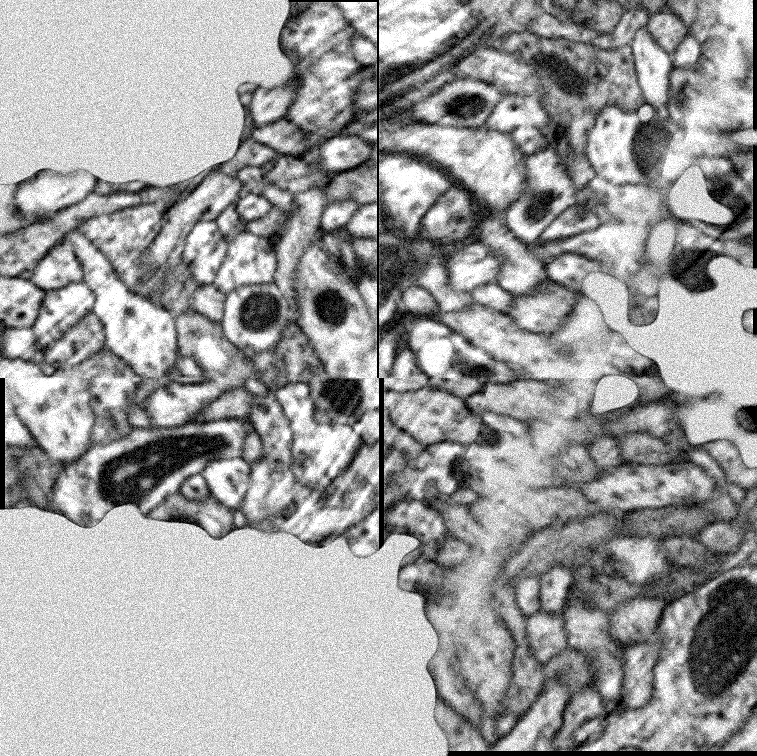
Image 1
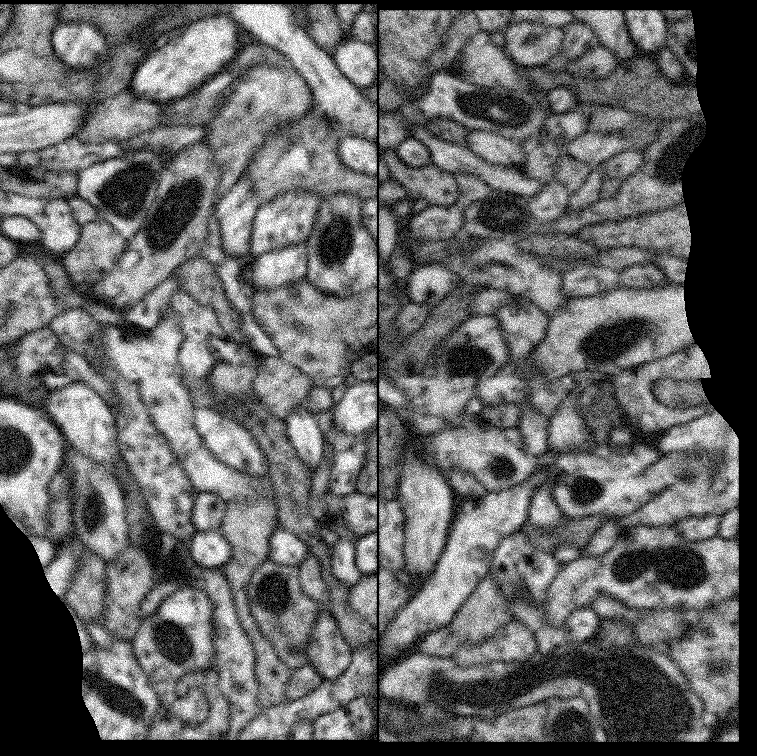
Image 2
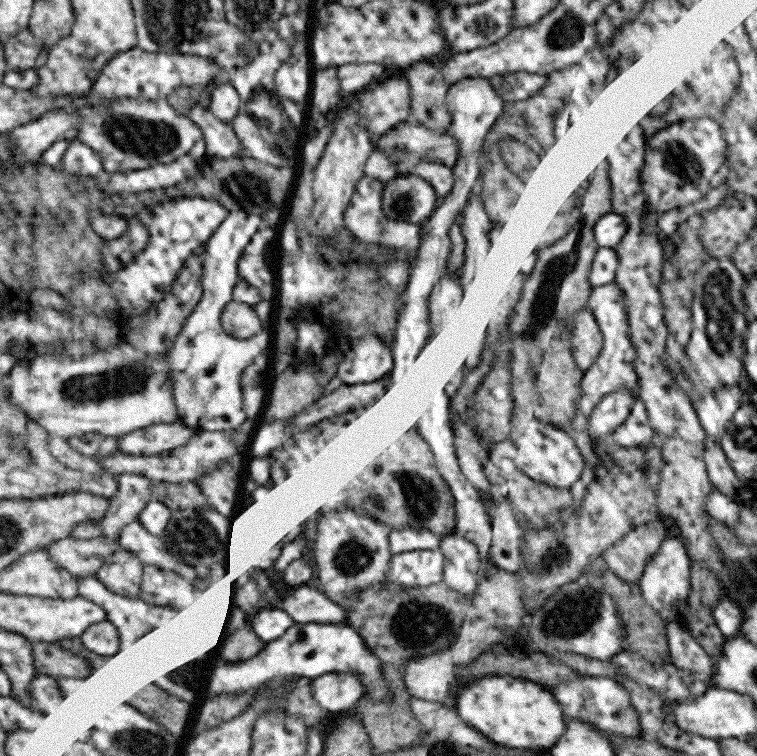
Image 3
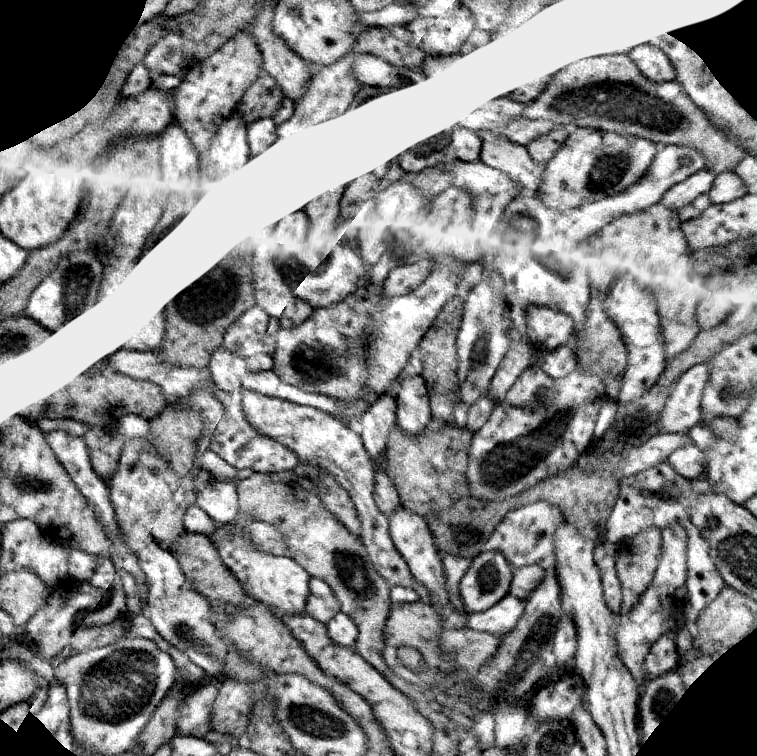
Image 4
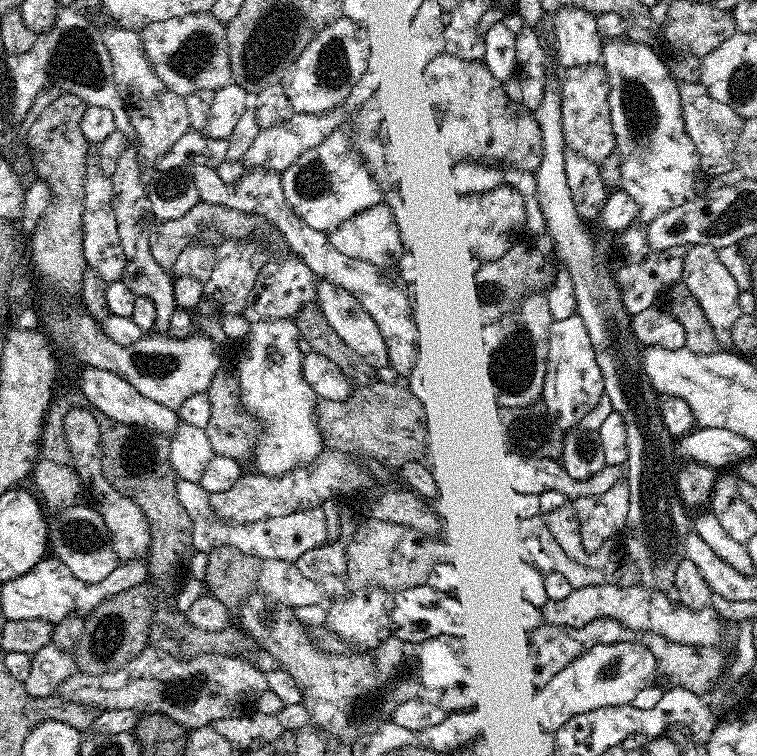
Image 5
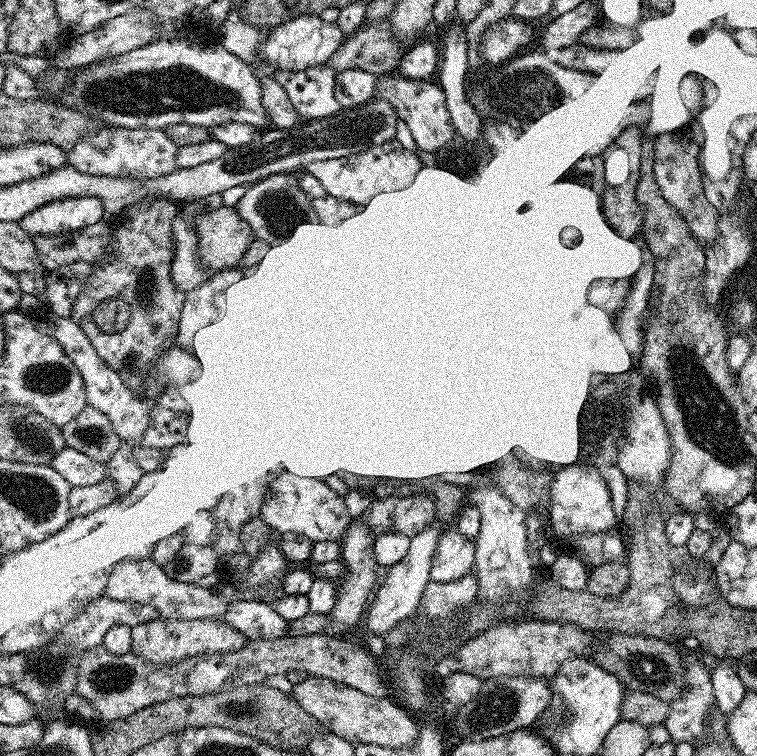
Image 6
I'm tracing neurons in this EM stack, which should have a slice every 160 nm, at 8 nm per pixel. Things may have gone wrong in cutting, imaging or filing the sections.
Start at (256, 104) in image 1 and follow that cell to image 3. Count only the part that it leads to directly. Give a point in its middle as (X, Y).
(337, 692)

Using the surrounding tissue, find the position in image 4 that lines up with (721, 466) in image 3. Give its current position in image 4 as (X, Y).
(95, 577)

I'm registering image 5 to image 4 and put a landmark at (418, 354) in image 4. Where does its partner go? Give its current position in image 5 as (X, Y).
(306, 354)

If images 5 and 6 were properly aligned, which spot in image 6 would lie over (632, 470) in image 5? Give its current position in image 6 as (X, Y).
(470, 114)

